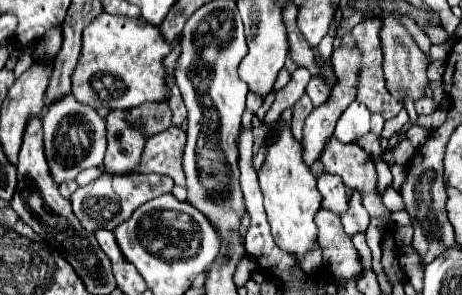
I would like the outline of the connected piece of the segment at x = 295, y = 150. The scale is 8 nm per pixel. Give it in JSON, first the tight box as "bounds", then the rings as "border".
{"bounds":[259,126,349,262],"border":[[[287,126],[281,132],[277,132],[277,136],[271,138],[265,164],[259,172],[259,184],[265,196],[265,212],[271,224],[273,238],[279,244],[279,248],[289,252],[297,262],[317,246],[315,214],[321,208],[321,200],[323,200],[323,208],[337,214],[343,214],[347,210],[347,200],[349,200],[345,184],[339,176],[323,172],[319,178],[315,178],[301,156],[303,156],[301,146],[293,138],[291,128]]]}

